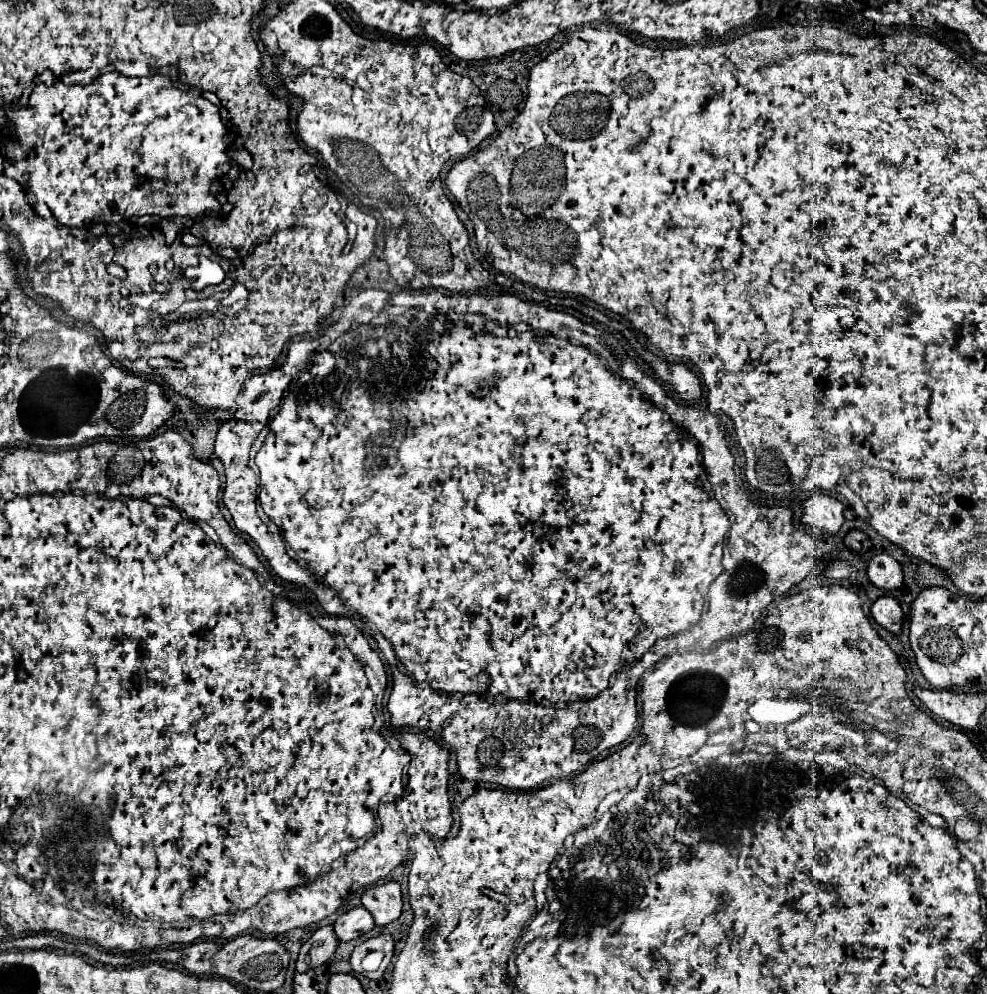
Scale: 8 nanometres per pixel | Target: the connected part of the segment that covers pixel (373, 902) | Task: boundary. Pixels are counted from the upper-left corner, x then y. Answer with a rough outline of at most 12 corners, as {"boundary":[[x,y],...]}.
{"boundary":[[390,880],[362,894],[378,926],[402,912],[400,884]]}

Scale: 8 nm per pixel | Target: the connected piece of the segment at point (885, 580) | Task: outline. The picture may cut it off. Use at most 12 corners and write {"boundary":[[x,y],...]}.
{"boundary":[[878,554],[868,562],[868,578],[882,590],[902,588],[902,568]]}

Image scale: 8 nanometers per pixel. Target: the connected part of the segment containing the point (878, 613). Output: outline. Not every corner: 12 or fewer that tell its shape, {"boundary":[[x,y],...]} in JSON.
{"boundary":[[880,596],[872,618],[892,634],[900,632],[902,610],[896,598]]}

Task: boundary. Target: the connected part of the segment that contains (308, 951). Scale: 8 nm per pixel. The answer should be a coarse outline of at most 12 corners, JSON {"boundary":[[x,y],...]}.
{"boundary":[[332,926],[318,928],[300,948],[296,972],[330,960],[338,938]]}

